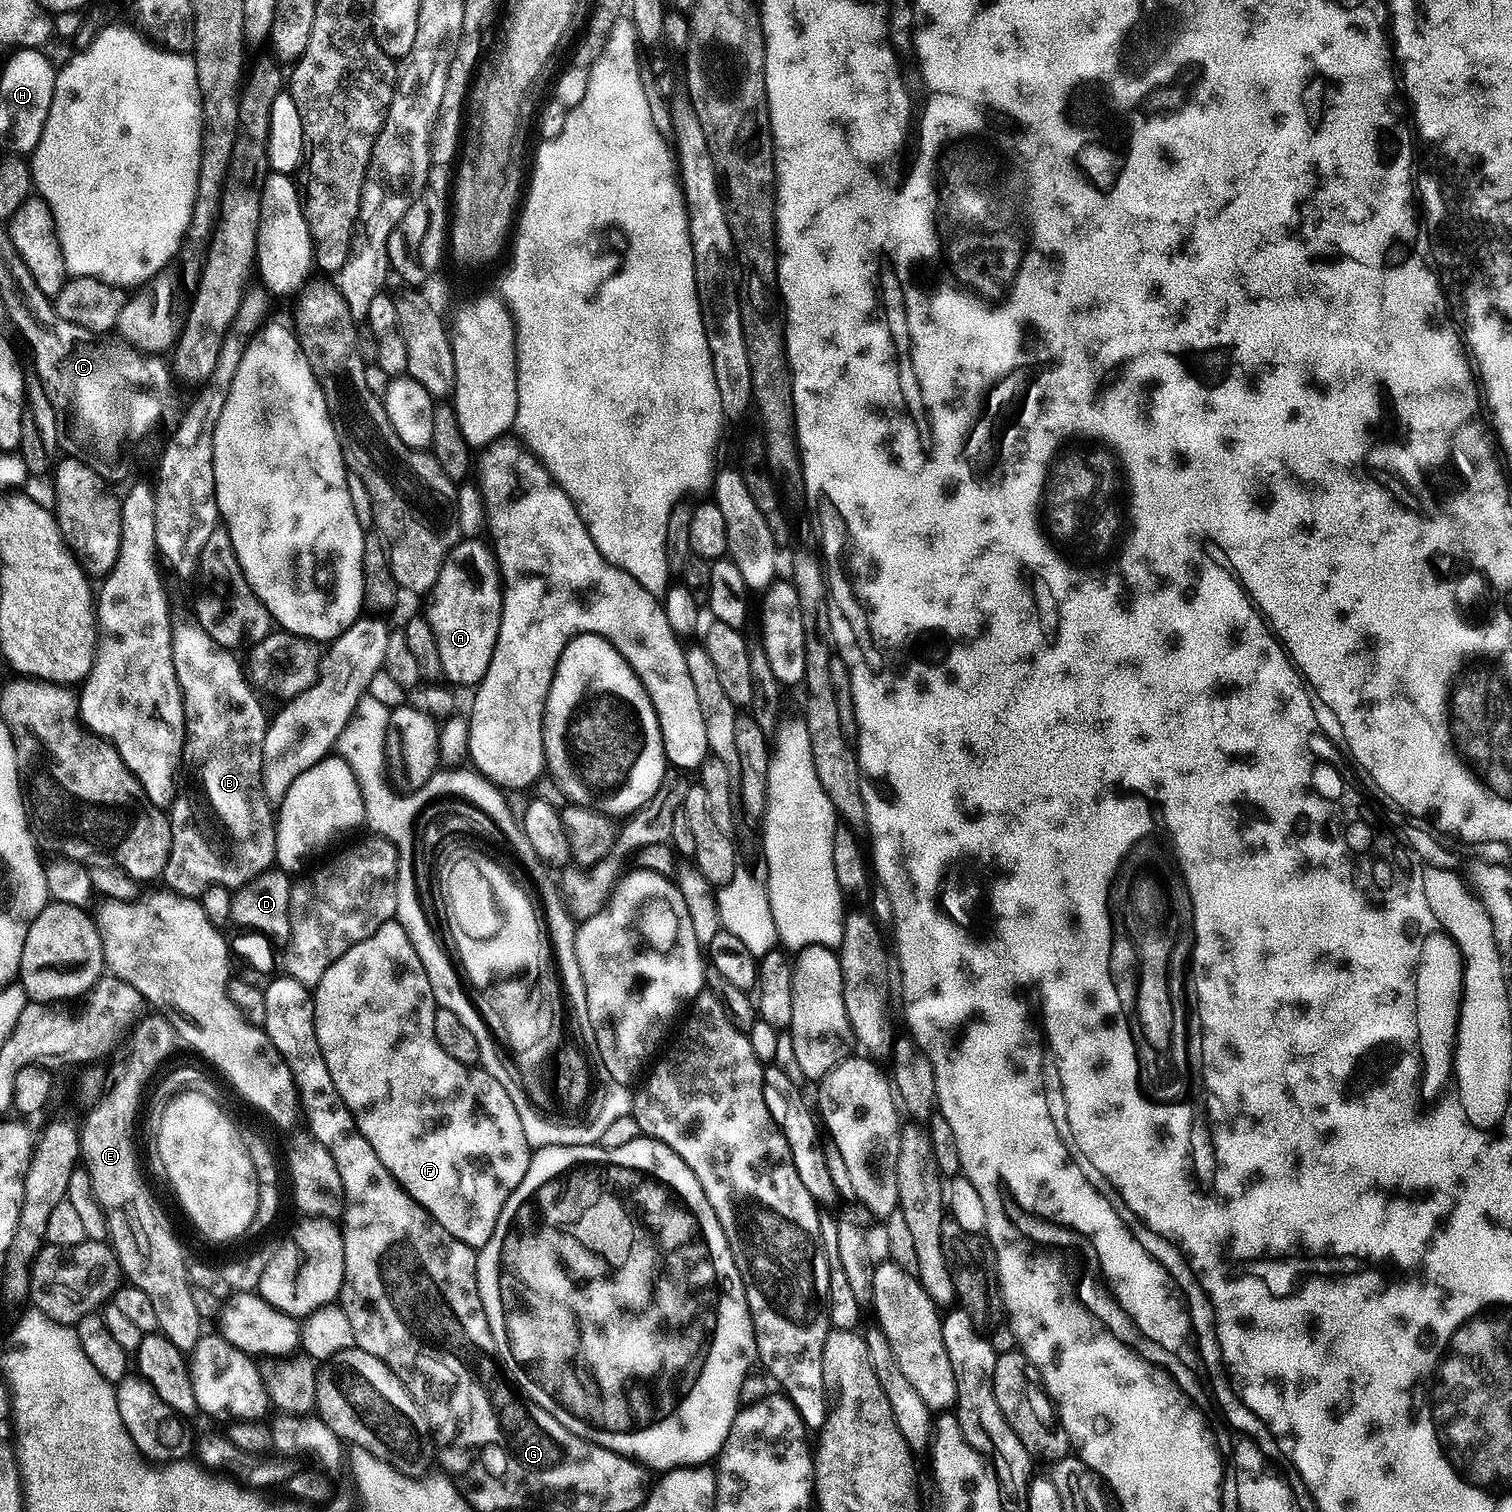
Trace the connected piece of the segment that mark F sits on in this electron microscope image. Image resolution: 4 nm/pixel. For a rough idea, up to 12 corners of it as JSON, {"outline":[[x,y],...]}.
{"outline":[[390,919],[314,1034],[392,1177],[479,1250],[533,1149]]}

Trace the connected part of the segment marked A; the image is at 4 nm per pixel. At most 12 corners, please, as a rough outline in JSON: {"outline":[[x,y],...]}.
{"outline":[[454,545],[426,619],[443,679],[479,684],[504,607],[495,551]]}

